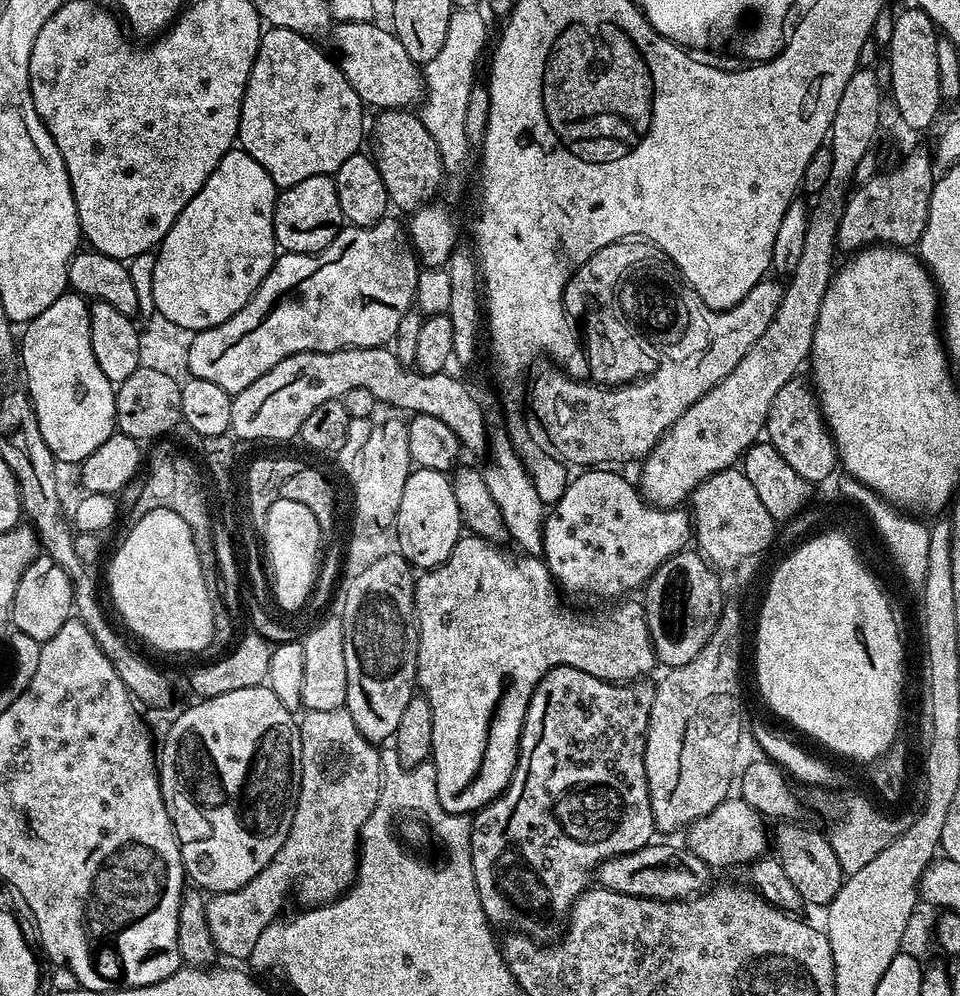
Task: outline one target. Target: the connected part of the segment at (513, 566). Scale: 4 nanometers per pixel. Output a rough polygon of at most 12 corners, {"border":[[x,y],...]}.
{"border":[[461,535],[414,584],[438,802],[504,795],[544,673],[658,664],[639,599],[575,616]]}

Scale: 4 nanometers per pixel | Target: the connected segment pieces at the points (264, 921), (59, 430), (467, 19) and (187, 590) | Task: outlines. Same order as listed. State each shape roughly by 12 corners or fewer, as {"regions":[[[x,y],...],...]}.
{"regions":[[[347,708],[299,717],[286,842],[207,901],[221,957],[251,957],[291,888],[356,881],[382,752]],[[69,290],[22,328],[38,430],[79,466],[117,431],[116,388]],[[485,13],[450,14],[423,65],[422,126],[446,192],[468,184],[468,140],[484,141],[490,94],[476,82]],[[150,510],[108,564],[112,604],[160,652],[217,613],[187,520]]]}

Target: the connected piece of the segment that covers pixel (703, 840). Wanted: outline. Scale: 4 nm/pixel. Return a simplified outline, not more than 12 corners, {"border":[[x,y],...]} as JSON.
{"border":[[741,798],[688,825],[709,869],[751,865],[770,848],[765,817]]}

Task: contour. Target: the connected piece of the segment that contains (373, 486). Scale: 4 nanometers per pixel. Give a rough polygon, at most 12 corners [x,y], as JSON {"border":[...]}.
{"border":[[376,424],[358,461],[356,512],[391,525],[412,471],[408,425]]}

